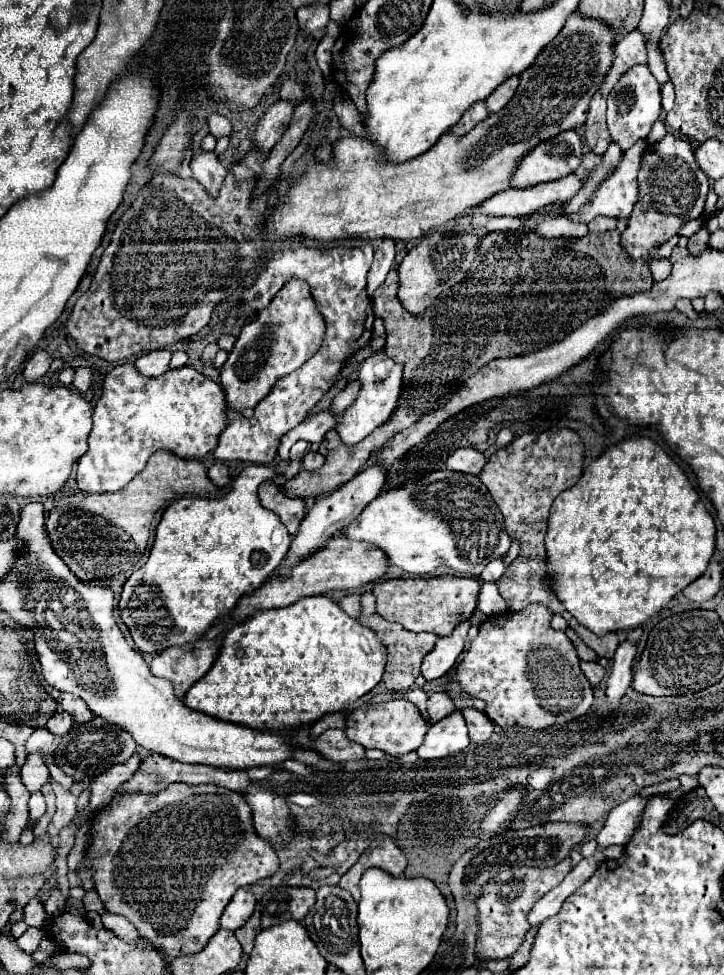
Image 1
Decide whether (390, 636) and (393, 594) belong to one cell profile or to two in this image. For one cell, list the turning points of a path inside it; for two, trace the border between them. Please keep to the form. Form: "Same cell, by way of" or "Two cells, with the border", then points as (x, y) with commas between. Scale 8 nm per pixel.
Two cells, with the border (372, 591), (376, 598), (376, 611), (385, 620), (402, 624), (411, 632), (430, 632), (438, 637)

